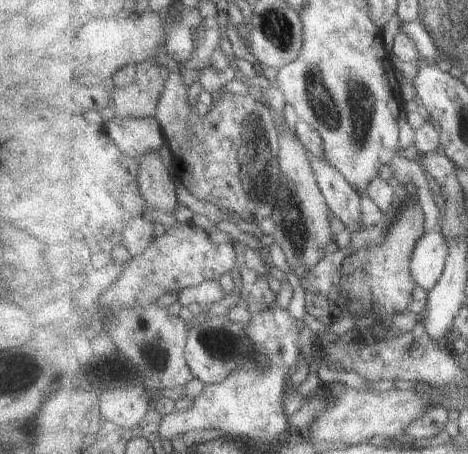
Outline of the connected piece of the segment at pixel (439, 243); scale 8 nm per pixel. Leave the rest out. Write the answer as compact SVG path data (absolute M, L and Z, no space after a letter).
M439 227L426 232L420 239L414 257L412 257L412 270L418 286L432 291L446 271L451 249L448 238Z

